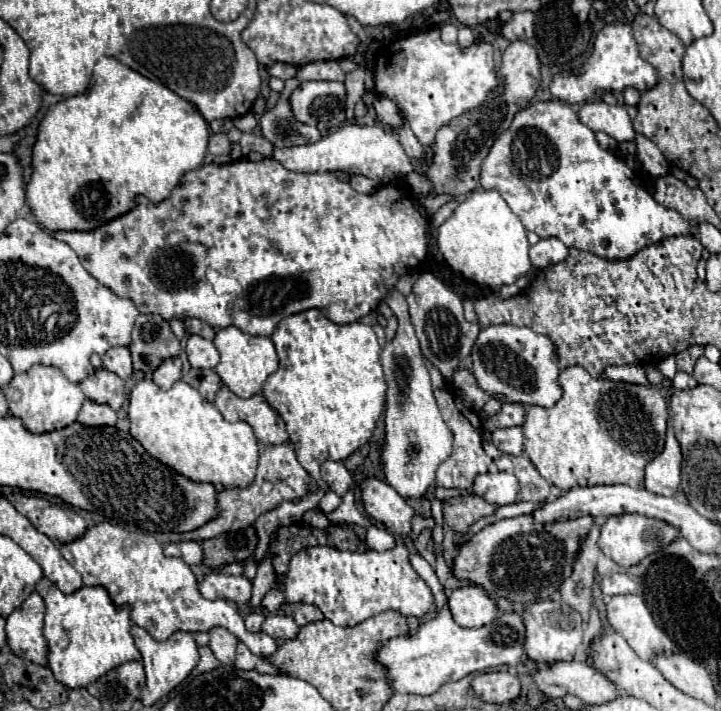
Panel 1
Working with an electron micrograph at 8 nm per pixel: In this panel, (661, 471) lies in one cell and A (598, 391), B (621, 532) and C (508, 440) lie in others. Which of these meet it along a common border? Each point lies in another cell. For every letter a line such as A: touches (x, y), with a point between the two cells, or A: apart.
A: touches (655, 456)
B: apart
C: apart

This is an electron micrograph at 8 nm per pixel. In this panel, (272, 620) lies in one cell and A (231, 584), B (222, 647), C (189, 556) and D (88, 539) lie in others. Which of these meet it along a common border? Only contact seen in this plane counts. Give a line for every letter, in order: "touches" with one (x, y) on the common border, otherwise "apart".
A: apart
B: apart
C: apart
D: touches (267, 634)

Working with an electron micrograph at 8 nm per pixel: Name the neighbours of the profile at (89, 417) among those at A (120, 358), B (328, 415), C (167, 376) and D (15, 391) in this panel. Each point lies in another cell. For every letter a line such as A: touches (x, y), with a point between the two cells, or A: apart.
A: apart
B: apart
C: apart
D: touches (80, 409)

